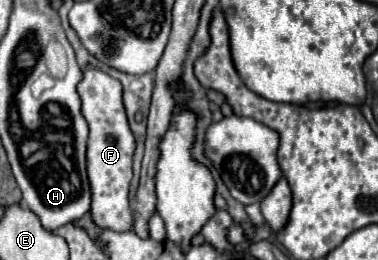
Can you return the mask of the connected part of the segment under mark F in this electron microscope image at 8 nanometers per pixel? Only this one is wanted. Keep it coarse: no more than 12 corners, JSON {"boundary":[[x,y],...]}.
{"boundary":[[86,68],[88,178],[100,228],[132,228],[136,148],[122,86]]}

